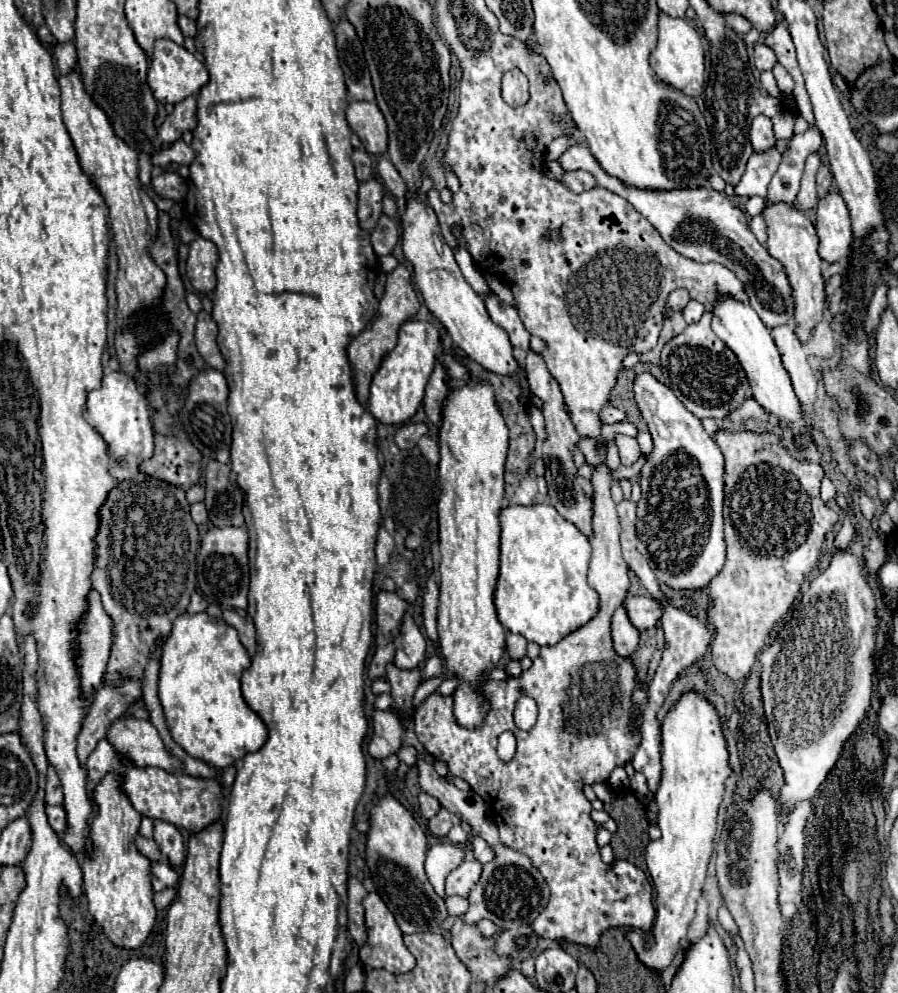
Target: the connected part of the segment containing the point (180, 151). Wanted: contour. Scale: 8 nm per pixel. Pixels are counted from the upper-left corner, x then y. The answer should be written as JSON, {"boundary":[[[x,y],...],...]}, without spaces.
{"boundary":[[[176,140],[170,148],[162,150],[158,156],[154,156],[156,166],[164,166],[168,162],[178,162],[178,164],[188,166],[192,160],[194,160],[194,150],[184,140]]]}

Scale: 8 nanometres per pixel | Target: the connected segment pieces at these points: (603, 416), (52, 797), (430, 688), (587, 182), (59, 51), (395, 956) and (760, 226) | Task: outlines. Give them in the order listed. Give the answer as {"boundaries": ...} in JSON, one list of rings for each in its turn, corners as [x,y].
{"boundaries":[[[[606,404],[602,410],[600,410],[600,422],[602,424],[616,424],[616,422],[622,422],[624,420],[624,412],[614,408],[612,404]]],[[[50,766],[48,776],[46,776],[46,804],[62,804],[62,802],[64,802],[62,784],[56,770]]],[[[430,678],[430,680],[426,680],[426,682],[422,682],[420,686],[418,686],[418,690],[416,690],[416,694],[414,694],[414,698],[412,698],[412,706],[414,708],[418,708],[430,694],[434,694],[436,692],[436,688],[438,688],[438,684],[440,684],[442,680],[440,678]]],[[[576,170],[576,172],[566,172],[564,178],[562,178],[562,184],[566,188],[570,188],[572,192],[584,192],[584,190],[590,190],[596,186],[596,180],[590,172],[584,172],[584,170]]],[[[58,42],[56,50],[54,50],[54,56],[56,56],[56,62],[58,62],[60,74],[68,74],[76,64],[76,46],[74,46],[74,42],[66,42],[66,44]]],[[[370,892],[364,900],[364,908],[366,908],[366,928],[368,928],[368,940],[360,950],[360,962],[364,964],[364,968],[384,968],[388,972],[396,972],[396,974],[404,974],[410,972],[416,966],[414,956],[408,952],[408,948],[402,942],[400,936],[400,928],[392,916],[392,912],[386,908],[386,904],[382,902],[382,898],[376,892]]],[[[760,214],[760,216],[756,216],[756,218],[752,218],[750,228],[752,228],[752,232],[756,234],[756,238],[758,238],[762,244],[766,244],[766,224],[764,224],[762,214]]]]}

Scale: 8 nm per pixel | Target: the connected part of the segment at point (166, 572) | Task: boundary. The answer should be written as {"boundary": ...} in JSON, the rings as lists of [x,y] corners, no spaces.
{"boundary":[[[136,474],[132,480],[124,480],[120,482],[116,488],[110,490],[110,494],[106,496],[104,504],[100,506],[98,510],[98,518],[100,518],[100,526],[98,526],[98,532],[96,532],[96,538],[94,538],[94,572],[92,572],[92,584],[96,586],[96,590],[100,592],[102,596],[102,604],[106,608],[106,612],[112,616],[112,620],[116,622],[116,644],[112,646],[112,656],[110,656],[110,664],[108,664],[108,672],[106,672],[106,682],[112,680],[112,676],[116,676],[116,672],[120,672],[120,668],[132,668],[132,672],[136,672],[136,676],[142,674],[144,670],[144,664],[148,662],[148,656],[152,656],[152,648],[156,646],[156,640],[160,640],[160,636],[168,636],[170,630],[172,630],[172,622],[186,612],[188,608],[188,602],[190,602],[190,594],[194,592],[196,588],[196,578],[192,576],[196,572],[196,552],[200,548],[200,536],[198,536],[198,528],[196,524],[192,522],[190,518],[190,512],[188,512],[190,504],[186,502],[186,496],[180,488],[176,486],[170,486],[166,482],[160,482],[156,478],[150,478],[146,474]]]}

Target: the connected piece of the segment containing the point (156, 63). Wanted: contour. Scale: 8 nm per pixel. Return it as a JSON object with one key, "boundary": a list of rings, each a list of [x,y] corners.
{"boundary":[[[160,38],[154,42],[152,66],[148,70],[148,84],[150,84],[150,90],[154,92],[156,100],[160,100],[164,104],[176,104],[188,96],[198,94],[200,88],[208,84],[208,70],[184,46],[178,46],[176,42],[172,42],[168,38]]]}

